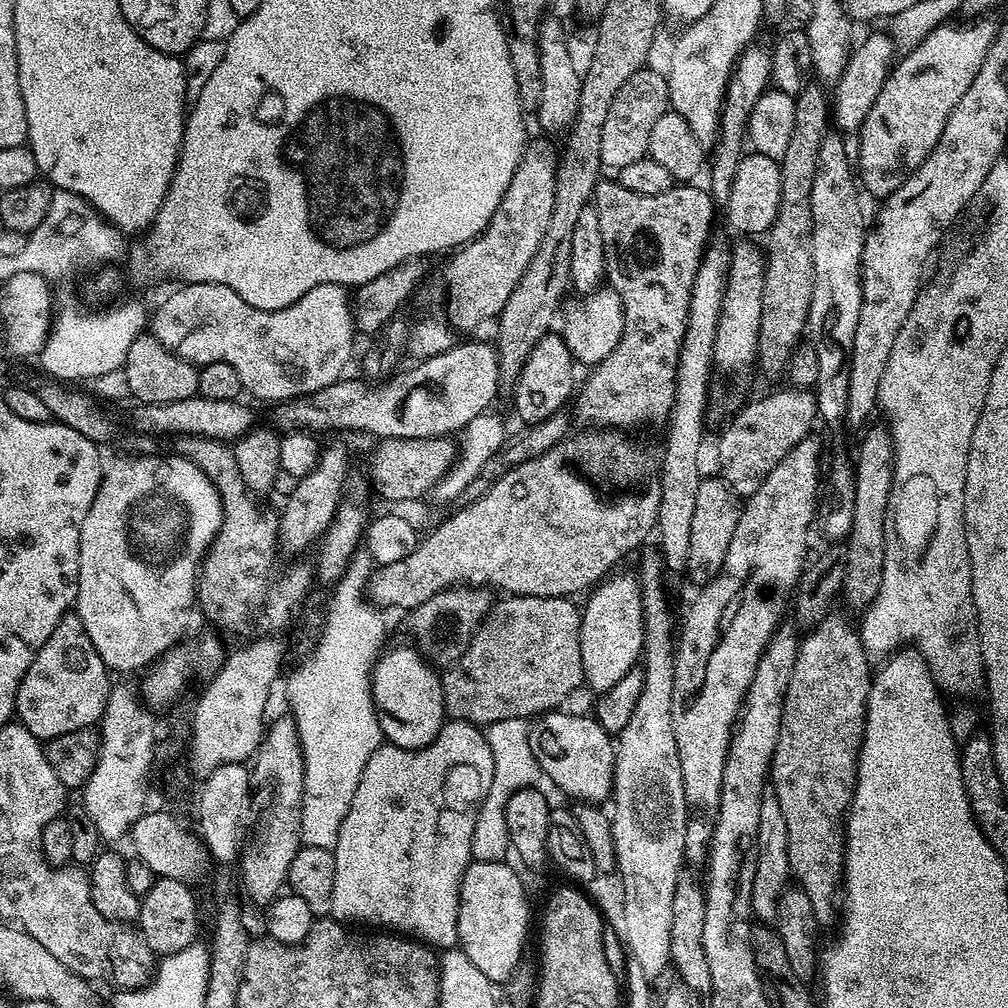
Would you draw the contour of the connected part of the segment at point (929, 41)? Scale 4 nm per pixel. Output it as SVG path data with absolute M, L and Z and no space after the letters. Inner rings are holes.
M976 18L968 22L972 24L954 24L955 22L940 24L932 33L926 35L916 48L903 53L895 61L878 98L874 100L870 114L858 129L858 137L860 136L858 180L867 195L869 192L872 196L887 198L894 190L898 190L898 186L906 182L906 178L910 178L910 174L914 174L914 170L918 170L918 166L922 166L930 150L934 150L938 138L942 138L942 130L946 130L946 122L954 106L958 106L962 94L966 94L970 82L974 82L974 77L986 59L986 52L990 50L996 38L997 21L988 19L992 18Z

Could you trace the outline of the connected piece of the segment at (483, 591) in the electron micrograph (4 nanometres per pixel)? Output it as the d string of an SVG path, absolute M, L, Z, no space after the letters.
M484 586L447 588L444 592L436 592L434 598L426 598L422 606L413 608L407 613L408 628L412 631L413 638L417 640L415 643L419 651L437 669L447 670L462 658L478 626L492 609L493 603L493 593Z

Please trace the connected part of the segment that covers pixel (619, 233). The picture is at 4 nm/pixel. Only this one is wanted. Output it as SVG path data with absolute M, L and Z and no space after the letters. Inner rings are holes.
M604 178L597 183L594 193L594 207L596 209L596 217L598 218L598 226L602 229L606 280L611 288L616 291L618 298L622 302L624 333L616 349L603 362L595 365L589 371L592 373L585 378L584 385L581 388L579 385L578 391L575 393L574 405L576 404L576 416L584 423L581 425L595 426L600 430L632 430L628 428L636 428L639 424L652 424L655 420L660 420L660 422L667 421L668 417L672 414L672 403L676 398L676 367L678 366L678 358L680 357L680 343L686 334L688 326L690 294L694 286L694 278L698 274L700 259L704 256L704 250L708 247L710 237L713 235L713 233L711 234L712 219L716 216L717 208L711 195L705 189L703 192L700 188L692 187L696 186L673 186L666 194L638 194L634 190L626 190L626 186L622 186L615 179L607 180L607 178Z

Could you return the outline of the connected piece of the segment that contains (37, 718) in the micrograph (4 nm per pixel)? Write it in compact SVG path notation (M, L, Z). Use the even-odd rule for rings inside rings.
M64 616L20 680L15 715L27 732L41 742L99 725L110 691L108 676L110 669L102 662L98 650L94 650L94 642L90 642L80 617Z

